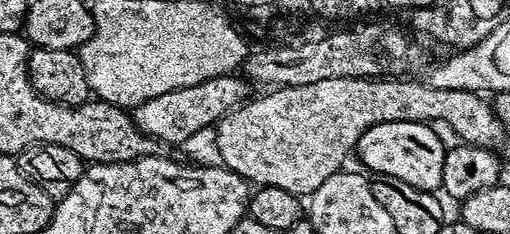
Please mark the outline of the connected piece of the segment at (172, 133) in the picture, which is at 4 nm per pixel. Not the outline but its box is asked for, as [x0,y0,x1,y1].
[134,74,249,144]

